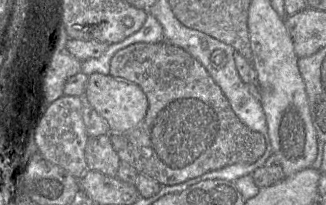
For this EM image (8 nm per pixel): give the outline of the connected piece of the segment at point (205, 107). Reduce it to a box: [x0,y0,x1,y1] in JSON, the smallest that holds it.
[109,41,266,185]

